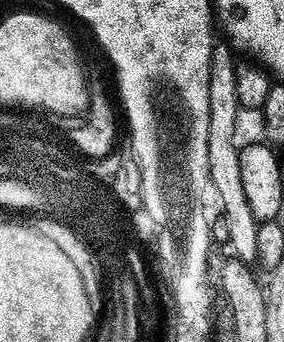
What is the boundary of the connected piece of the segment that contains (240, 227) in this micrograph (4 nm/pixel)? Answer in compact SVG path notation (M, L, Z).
M217 43L212 50L210 74L210 128L207 136L207 155L210 163L211 179L218 189L223 221L226 220L228 238L233 255L246 263L253 263L257 256L257 228L259 223L250 212L241 182L240 149L256 143L259 127L250 120L238 120L242 107L237 99L236 63L234 54L227 43Z

